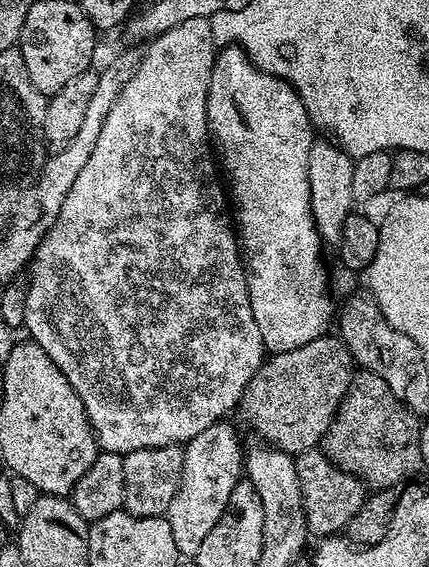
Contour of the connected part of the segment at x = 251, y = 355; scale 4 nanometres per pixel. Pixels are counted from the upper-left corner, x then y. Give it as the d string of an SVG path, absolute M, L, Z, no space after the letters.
M201 17L181 21L181 25L173 25L173 29L150 40L146 47L139 60L139 68L133 77L129 77L129 81L125 81L117 101L113 101L113 109L109 109L101 125L101 137L97 137L97 145L93 145L93 153L89 153L85 169L77 173L58 217L48 226L47 234L35 249L34 258L29 264L31 275L27 279L24 313L25 331L31 334L28 336L41 345L49 357L53 357L53 365L65 373L77 397L81 397L81 405L85 405L85 413L100 448L122 456L137 449L186 445L190 439L197 437L197 433L220 422L234 406L236 408L240 404L247 382L255 376L265 358L261 332L257 329L257 321L253 321L253 305L249 305L247 273L237 231L233 226L233 215L229 210L229 195L221 182L209 142L207 94L217 54L211 21Z

